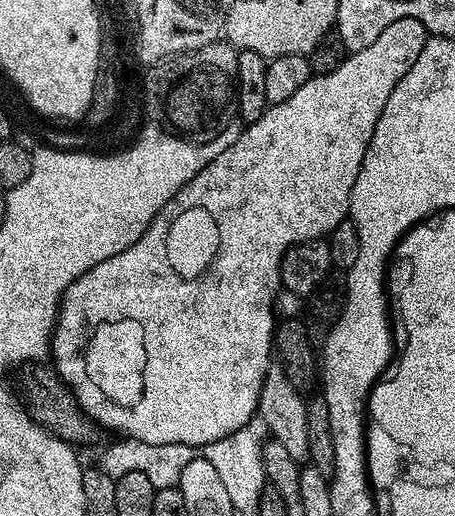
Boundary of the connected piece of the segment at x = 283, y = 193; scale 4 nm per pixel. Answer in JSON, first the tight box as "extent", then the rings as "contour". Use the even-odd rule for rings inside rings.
{"extent":[49,17,429,449],"contour":[[[405,17],[401,21],[393,21],[388,27],[383,27],[377,37],[377,41],[373,41],[373,45],[369,45],[369,49],[365,49],[364,51],[352,51],[344,58],[343,62],[337,64],[331,71],[312,74],[311,79],[305,81],[305,85],[301,85],[301,89],[297,89],[297,93],[293,93],[293,97],[289,97],[289,101],[270,104],[259,120],[246,124],[246,126],[240,130],[237,141],[233,141],[233,145],[229,145],[229,149],[225,149],[219,153],[217,157],[213,157],[213,161],[209,161],[209,165],[205,165],[205,169],[201,169],[201,173],[197,173],[197,177],[190,179],[190,181],[156,213],[154,221],[147,226],[145,233],[139,238],[138,243],[129,245],[121,253],[117,253],[113,257],[109,257],[105,261],[93,265],[93,269],[89,269],[81,277],[77,277],[75,282],[68,285],[67,291],[63,294],[63,298],[60,299],[57,308],[55,329],[51,332],[49,355],[52,360],[55,358],[55,364],[53,364],[54,370],[57,372],[59,378],[66,383],[71,394],[74,395],[75,399],[79,402],[79,408],[102,428],[102,430],[104,427],[107,431],[116,431],[116,433],[119,434],[116,436],[122,437],[124,440],[135,439],[137,442],[147,442],[151,445],[180,443],[181,445],[191,446],[196,449],[204,449],[210,445],[211,442],[217,442],[229,434],[237,433],[239,429],[249,423],[250,419],[257,414],[261,385],[263,384],[264,377],[267,376],[268,367],[272,366],[273,363],[273,336],[277,326],[277,318],[275,319],[275,294],[281,291],[280,271],[282,269],[283,257],[286,252],[296,244],[309,243],[311,240],[322,240],[324,237],[330,235],[331,230],[336,227],[340,219],[348,218],[351,209],[353,181],[357,181],[357,173],[363,164],[365,149],[373,137],[373,129],[385,109],[385,101],[389,97],[389,93],[393,93],[397,81],[401,81],[401,77],[405,77],[405,73],[411,68],[413,61],[417,61],[417,57],[421,53],[421,49],[426,45],[428,38],[429,33],[421,21],[417,21],[413,17]]]}

